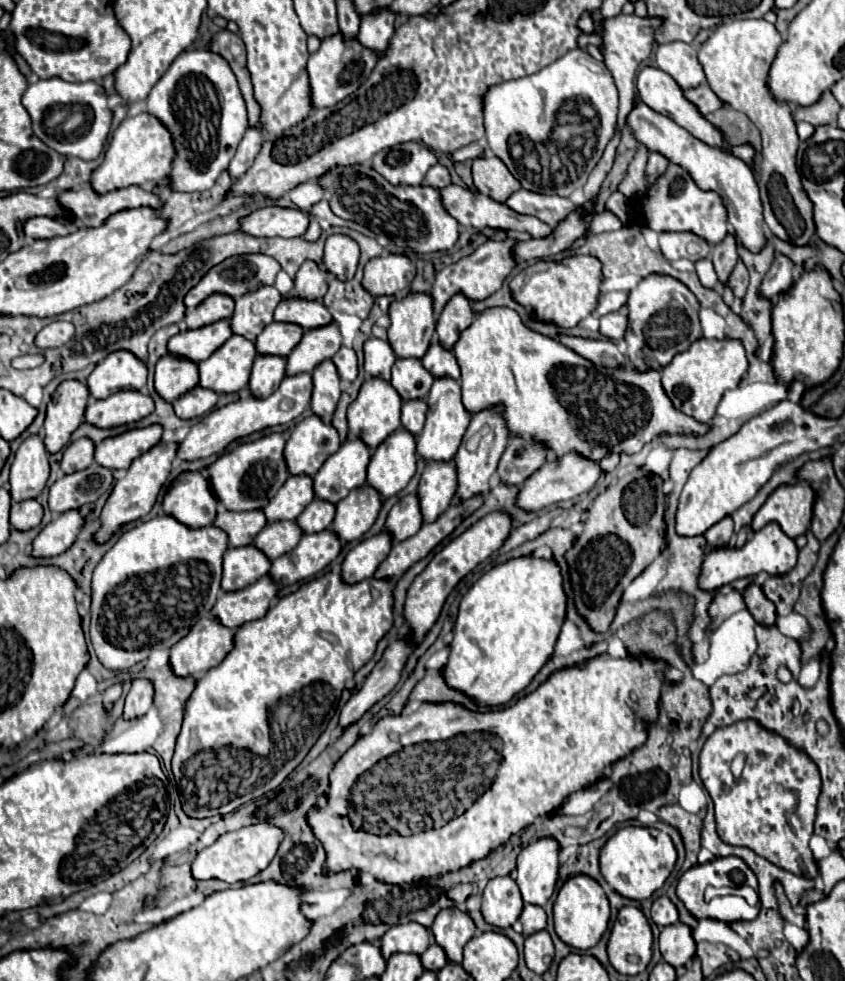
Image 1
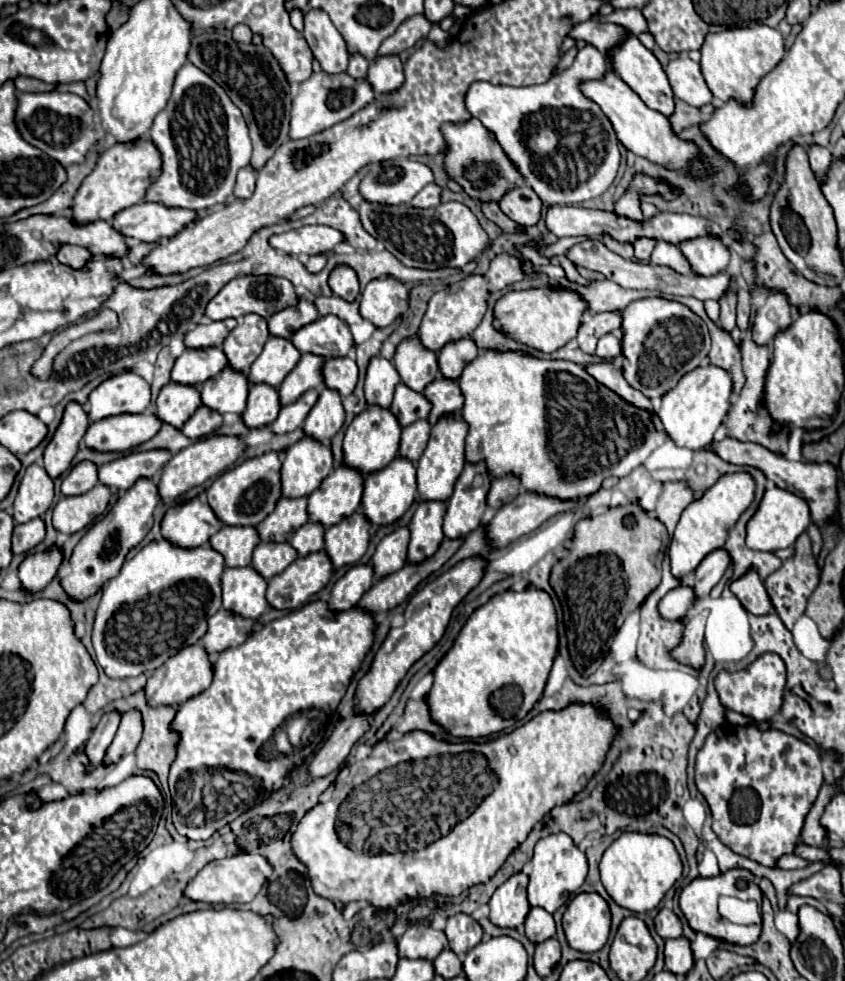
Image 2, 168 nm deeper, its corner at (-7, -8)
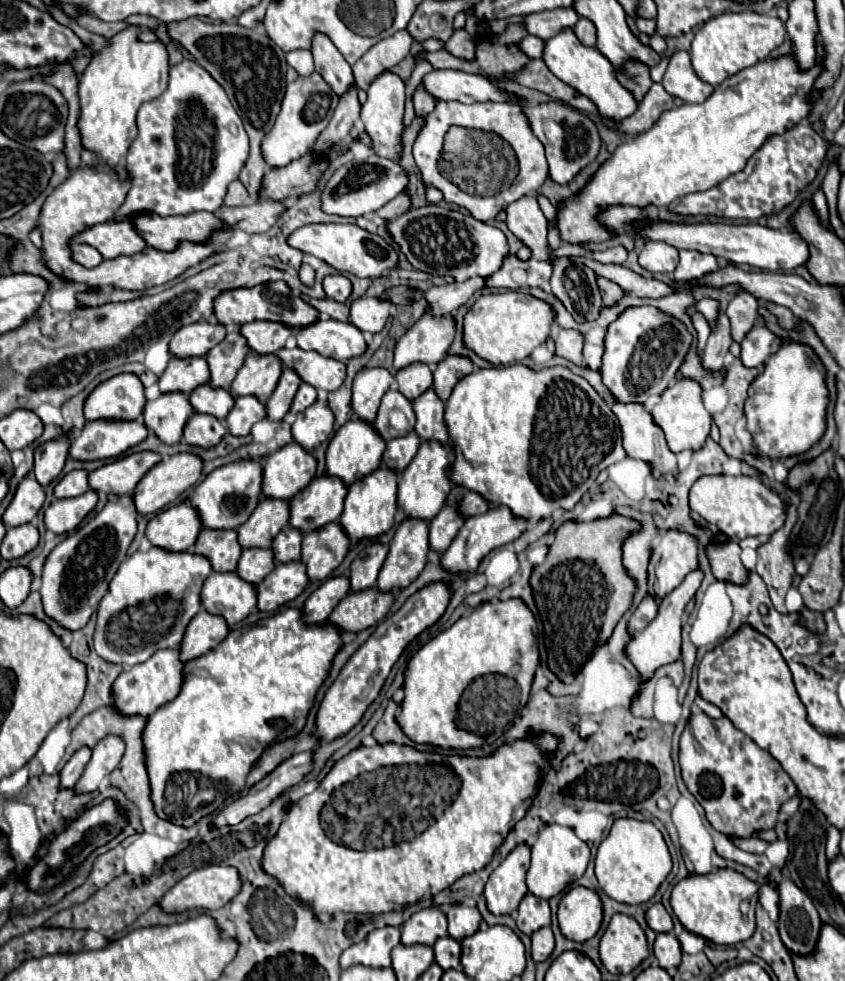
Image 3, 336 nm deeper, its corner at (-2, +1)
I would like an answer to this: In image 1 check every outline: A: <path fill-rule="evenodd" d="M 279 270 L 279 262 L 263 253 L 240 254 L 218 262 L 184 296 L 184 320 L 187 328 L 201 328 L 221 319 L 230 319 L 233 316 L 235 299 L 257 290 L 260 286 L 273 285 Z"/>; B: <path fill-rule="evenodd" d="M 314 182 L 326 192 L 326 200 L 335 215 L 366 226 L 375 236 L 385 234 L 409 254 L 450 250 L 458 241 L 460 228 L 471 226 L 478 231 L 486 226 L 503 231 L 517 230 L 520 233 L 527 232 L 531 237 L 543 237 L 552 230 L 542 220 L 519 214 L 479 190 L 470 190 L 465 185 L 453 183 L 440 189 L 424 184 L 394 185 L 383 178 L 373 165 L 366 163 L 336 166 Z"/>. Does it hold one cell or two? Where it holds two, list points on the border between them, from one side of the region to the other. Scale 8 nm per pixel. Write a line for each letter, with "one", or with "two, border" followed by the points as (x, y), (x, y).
A: two, border (234, 299), (226, 293), (215, 292), (186, 311)
B: two, border (438, 189), (437, 193), (442, 207), (461, 227)

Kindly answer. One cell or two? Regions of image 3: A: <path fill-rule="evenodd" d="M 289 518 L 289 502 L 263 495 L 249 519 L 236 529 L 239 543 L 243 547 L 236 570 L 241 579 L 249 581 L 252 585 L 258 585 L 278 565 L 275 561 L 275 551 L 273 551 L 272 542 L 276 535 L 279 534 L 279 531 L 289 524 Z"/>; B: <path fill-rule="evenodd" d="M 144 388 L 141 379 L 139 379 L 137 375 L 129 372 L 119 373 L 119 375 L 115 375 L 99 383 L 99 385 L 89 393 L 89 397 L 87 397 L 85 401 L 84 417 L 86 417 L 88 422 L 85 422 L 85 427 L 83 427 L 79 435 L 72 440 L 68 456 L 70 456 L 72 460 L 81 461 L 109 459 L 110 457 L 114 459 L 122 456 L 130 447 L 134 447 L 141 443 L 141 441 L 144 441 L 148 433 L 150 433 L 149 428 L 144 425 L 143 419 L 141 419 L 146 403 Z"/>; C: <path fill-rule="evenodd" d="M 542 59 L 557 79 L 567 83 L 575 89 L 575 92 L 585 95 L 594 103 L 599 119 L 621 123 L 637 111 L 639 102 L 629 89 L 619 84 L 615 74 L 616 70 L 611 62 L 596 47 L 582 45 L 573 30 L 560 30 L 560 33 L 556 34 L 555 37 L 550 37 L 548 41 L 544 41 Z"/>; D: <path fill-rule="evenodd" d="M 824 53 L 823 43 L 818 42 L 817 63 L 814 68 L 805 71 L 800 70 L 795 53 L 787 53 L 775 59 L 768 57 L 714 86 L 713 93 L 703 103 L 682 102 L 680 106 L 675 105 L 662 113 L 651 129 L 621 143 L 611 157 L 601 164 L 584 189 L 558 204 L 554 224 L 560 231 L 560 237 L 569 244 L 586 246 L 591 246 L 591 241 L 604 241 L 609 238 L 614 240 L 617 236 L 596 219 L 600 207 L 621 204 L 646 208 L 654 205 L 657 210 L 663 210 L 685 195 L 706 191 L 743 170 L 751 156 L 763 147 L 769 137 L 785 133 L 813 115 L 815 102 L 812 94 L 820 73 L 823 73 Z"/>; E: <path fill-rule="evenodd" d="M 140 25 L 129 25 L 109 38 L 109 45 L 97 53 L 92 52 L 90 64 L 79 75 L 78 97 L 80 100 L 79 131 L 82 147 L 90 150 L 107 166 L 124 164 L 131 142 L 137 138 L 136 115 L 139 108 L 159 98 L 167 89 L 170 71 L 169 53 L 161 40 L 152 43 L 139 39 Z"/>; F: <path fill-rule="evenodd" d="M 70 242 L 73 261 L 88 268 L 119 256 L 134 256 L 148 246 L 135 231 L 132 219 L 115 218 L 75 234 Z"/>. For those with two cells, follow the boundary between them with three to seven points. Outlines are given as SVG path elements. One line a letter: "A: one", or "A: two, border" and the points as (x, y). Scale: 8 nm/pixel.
A: two, border (271, 547), (251, 546), (243, 548)
B: two, border (140, 419), (95, 419), (88, 421)
C: one
D: one
E: one
F: two, border (71, 243), (90, 244), (104, 259)

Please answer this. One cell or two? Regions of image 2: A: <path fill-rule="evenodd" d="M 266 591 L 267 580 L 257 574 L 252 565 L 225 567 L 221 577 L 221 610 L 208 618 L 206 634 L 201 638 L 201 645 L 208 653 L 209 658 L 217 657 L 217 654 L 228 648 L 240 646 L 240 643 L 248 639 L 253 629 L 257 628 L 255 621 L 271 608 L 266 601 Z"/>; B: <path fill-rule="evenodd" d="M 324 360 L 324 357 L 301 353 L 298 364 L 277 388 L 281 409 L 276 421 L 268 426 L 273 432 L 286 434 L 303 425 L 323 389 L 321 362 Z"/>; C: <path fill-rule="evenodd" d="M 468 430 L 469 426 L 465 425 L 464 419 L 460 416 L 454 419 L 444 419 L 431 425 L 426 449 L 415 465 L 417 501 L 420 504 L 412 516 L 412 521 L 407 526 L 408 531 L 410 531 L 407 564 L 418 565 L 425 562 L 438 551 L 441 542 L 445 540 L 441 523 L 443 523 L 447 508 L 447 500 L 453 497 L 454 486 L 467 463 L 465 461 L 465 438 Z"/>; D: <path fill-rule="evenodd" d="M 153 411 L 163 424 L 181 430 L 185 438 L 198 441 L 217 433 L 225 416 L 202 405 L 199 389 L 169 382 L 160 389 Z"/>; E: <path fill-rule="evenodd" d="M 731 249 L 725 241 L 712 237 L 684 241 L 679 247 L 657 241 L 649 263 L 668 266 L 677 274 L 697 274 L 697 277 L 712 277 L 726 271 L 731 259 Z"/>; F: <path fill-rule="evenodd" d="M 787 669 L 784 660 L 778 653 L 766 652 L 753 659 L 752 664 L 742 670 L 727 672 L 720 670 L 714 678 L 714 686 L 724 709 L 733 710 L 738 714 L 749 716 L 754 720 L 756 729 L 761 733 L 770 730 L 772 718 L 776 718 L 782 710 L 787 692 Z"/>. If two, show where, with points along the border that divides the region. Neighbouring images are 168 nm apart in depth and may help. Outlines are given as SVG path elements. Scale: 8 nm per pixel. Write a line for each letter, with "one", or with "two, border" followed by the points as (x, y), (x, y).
A: two, border (221, 609), (227, 609), (241, 617), (251, 618), (254, 621)
B: two, border (319, 392), (315, 388), (307, 389), (295, 401), (281, 407)
C: two, border (419, 502), (439, 501), (446, 503)
D: two, border (201, 404), (181, 426), (181, 429)
E: two, border (679, 247), (678, 249), (687, 261), (691, 272)
F: one

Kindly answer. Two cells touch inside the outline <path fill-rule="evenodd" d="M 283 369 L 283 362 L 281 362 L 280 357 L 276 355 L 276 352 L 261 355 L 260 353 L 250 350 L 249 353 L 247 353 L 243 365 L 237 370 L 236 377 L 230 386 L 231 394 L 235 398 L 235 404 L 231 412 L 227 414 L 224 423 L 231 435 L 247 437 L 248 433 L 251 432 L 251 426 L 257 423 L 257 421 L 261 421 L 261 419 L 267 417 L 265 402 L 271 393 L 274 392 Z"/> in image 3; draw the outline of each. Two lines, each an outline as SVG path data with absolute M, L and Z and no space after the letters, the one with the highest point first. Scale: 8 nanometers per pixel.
M250 350L231 383L232 396L234 398L254 396L266 402L266 399L274 392L283 369L283 362L276 352L261 355Z
M240 396L235 398L231 412L227 414L225 426L231 435L248 436L251 426L267 417L267 407L258 397Z

